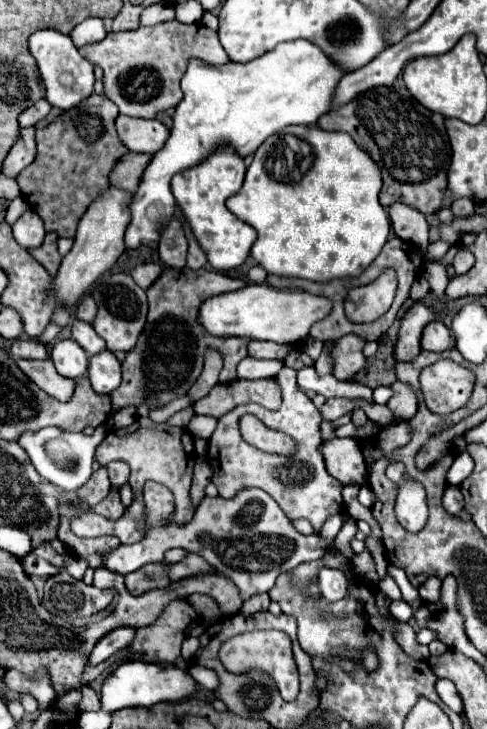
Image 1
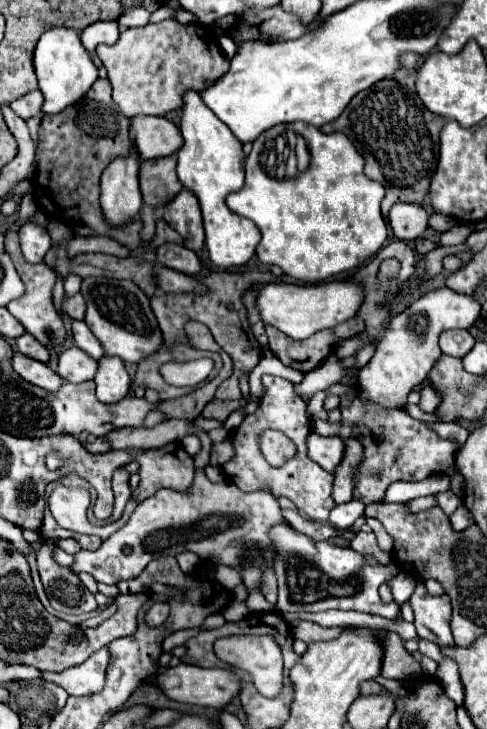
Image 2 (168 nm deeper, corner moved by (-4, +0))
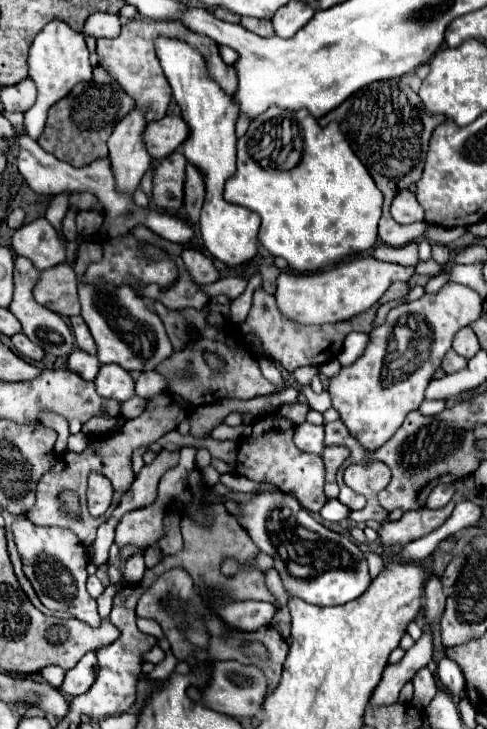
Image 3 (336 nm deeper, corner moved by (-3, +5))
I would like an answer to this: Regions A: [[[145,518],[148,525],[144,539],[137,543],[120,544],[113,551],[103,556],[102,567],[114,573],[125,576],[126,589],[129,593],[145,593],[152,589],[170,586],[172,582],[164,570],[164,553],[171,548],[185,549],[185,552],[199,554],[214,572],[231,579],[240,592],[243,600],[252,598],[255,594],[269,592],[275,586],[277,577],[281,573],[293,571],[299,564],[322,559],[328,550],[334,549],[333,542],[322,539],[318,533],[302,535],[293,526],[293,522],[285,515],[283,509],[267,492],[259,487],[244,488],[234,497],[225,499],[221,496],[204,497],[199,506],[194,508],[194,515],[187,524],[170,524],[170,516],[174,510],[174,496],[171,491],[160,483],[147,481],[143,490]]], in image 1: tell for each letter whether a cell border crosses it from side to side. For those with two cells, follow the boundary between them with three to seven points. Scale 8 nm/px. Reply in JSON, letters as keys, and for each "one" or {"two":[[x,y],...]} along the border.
{"A":{"two":[[162,561],[144,564],[125,576]]}}

